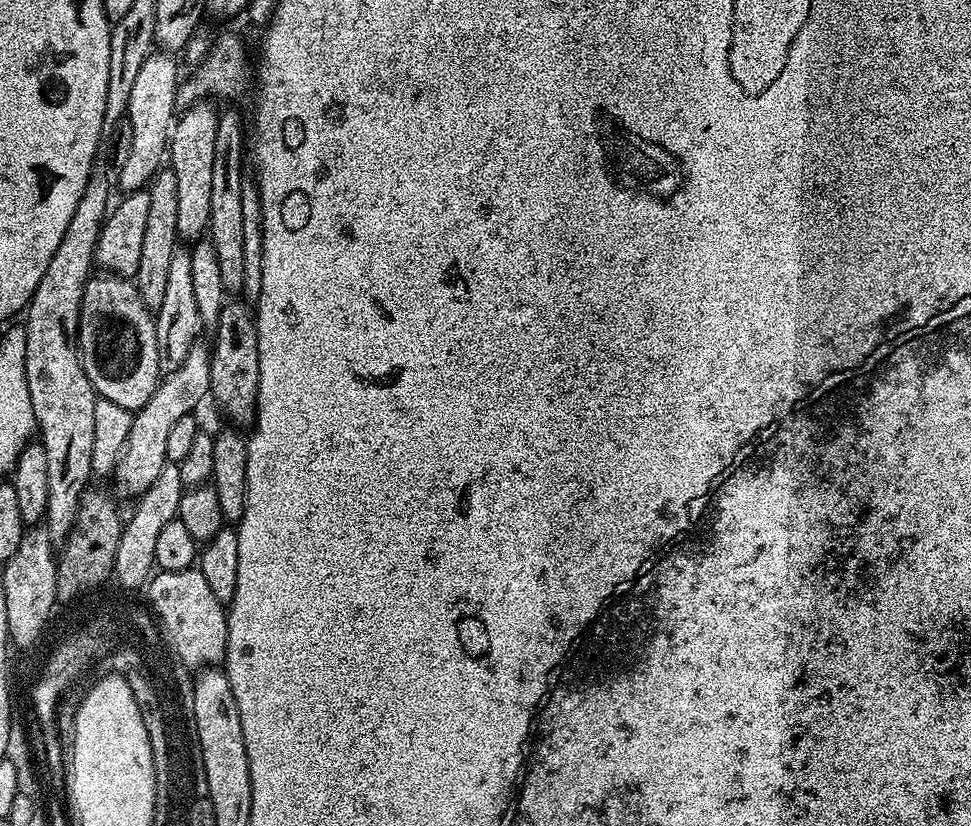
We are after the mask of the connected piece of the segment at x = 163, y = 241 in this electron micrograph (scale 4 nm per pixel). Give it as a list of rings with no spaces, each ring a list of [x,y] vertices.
[[[161,167],[153,176],[147,191],[150,194],[150,215],[146,222],[146,235],[142,238],[142,262],[138,262],[134,283],[144,305],[149,310],[156,310],[162,306],[170,258],[178,247],[178,178],[172,173],[171,167]]]

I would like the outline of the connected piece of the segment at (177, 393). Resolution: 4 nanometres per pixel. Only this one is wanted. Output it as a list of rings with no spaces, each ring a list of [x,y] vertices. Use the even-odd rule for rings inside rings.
[[[197,342],[190,346],[186,358],[182,359],[181,365],[170,373],[167,373],[156,385],[154,394],[146,406],[132,418],[132,426],[129,438],[117,458],[114,479],[116,488],[124,496],[139,497],[150,486],[158,474],[162,473],[166,458],[166,437],[170,435],[170,429],[178,418],[189,415],[205,399],[209,399],[212,387],[210,386],[210,362],[212,354],[207,343]]]

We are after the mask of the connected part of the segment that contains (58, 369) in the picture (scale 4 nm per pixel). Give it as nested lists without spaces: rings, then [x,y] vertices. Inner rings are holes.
[[[103,167],[92,169],[92,176],[86,182],[86,190],[82,190],[82,198],[78,198],[78,210],[74,210],[74,218],[70,218],[70,226],[66,226],[66,234],[62,234],[62,242],[50,258],[50,266],[46,266],[46,274],[42,274],[42,282],[32,295],[26,309],[28,324],[23,325],[26,334],[26,386],[30,390],[30,406],[34,406],[34,418],[38,429],[39,443],[46,450],[46,471],[50,474],[50,498],[46,506],[42,525],[49,532],[53,545],[63,545],[74,526],[74,518],[78,512],[80,495],[89,487],[94,473],[91,466],[91,454],[94,449],[94,408],[98,399],[92,389],[90,378],[80,361],[76,347],[76,331],[80,325],[80,307],[84,286],[94,272],[96,243],[100,237],[100,225],[110,211],[108,195],[114,192],[114,184],[109,173]]]

